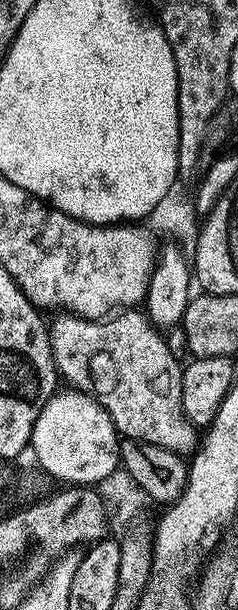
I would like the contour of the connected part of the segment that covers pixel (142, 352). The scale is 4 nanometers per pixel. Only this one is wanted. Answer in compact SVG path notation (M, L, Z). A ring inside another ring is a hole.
M120 311L107 319L81 319L71 315L60 315L56 322L51 322L50 336L52 338L52 359L56 362L56 367L61 378L64 377L75 388L81 391L90 391L92 396L99 401L101 407L112 416L112 421L116 425L117 434L128 436L127 440L132 443L143 443L145 445L157 445L171 453L181 455L192 455L198 449L198 429L192 424L192 420L184 413L182 407L182 365L170 351L167 340L153 327L147 316L140 311Z

